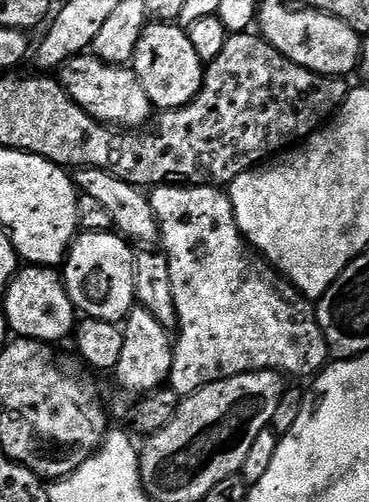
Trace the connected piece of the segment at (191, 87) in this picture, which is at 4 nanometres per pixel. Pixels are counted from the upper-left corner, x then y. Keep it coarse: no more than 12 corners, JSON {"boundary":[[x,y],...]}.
{"boundary":[[144,27],[130,69],[153,107],[193,102],[206,63],[187,29]]}

